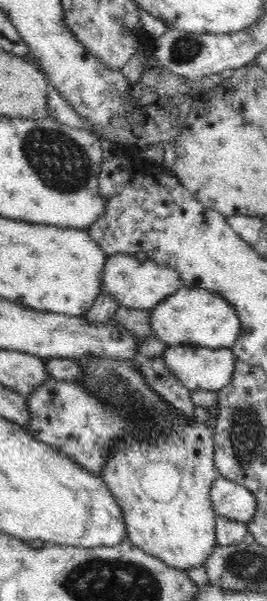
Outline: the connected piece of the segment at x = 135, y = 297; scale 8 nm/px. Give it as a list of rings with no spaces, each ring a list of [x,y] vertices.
[[[107,254],[105,264],[101,273],[100,291],[104,295],[111,295],[120,306],[131,307],[132,309],[152,309],[168,295],[172,295],[178,288],[181,288],[183,281],[175,269],[167,265],[160,265],[147,259],[140,262],[134,255],[128,254]]]

